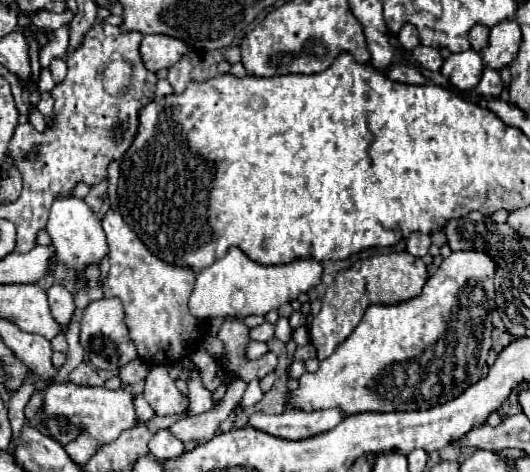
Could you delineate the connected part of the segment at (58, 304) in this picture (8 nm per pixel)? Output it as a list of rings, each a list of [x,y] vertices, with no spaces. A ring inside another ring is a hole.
[[[61,283],[51,285],[47,289],[47,295],[49,295],[49,307],[51,307],[51,313],[53,313],[53,319],[63,327],[63,333],[67,333],[73,311],[75,311],[73,295]]]

